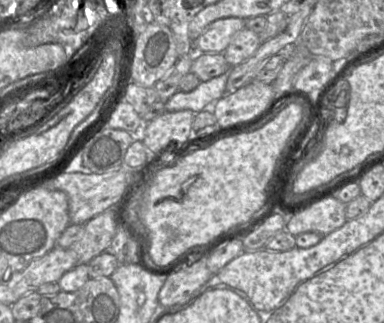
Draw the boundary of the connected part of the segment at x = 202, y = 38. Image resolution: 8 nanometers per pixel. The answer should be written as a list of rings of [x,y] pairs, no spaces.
[[[227,17],[210,23],[200,36],[193,41],[198,53],[223,52],[234,33],[245,27],[245,19]]]

